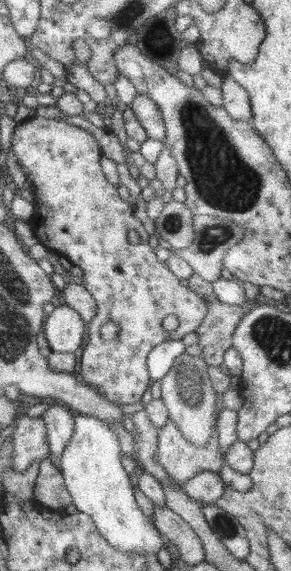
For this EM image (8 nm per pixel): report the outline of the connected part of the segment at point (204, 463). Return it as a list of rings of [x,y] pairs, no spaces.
[[[168,419],[159,429],[157,445],[159,463],[177,484],[184,484],[206,470],[219,473],[222,465],[226,463],[216,428],[206,446],[196,446],[188,442],[172,420]]]

